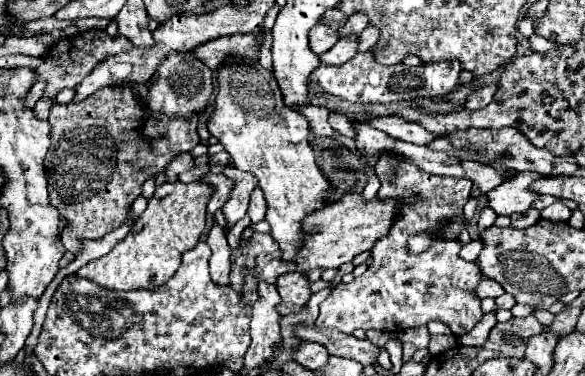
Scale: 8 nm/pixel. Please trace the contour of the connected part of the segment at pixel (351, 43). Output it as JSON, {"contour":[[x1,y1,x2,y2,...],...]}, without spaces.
{"contour":[[358,35,340,39,338,45,334,45,328,53,324,53,324,55,320,57,320,61,322,61,322,63,332,63,332,65,346,63,348,59,352,59,352,57,358,53,358,41,360,41]]}

